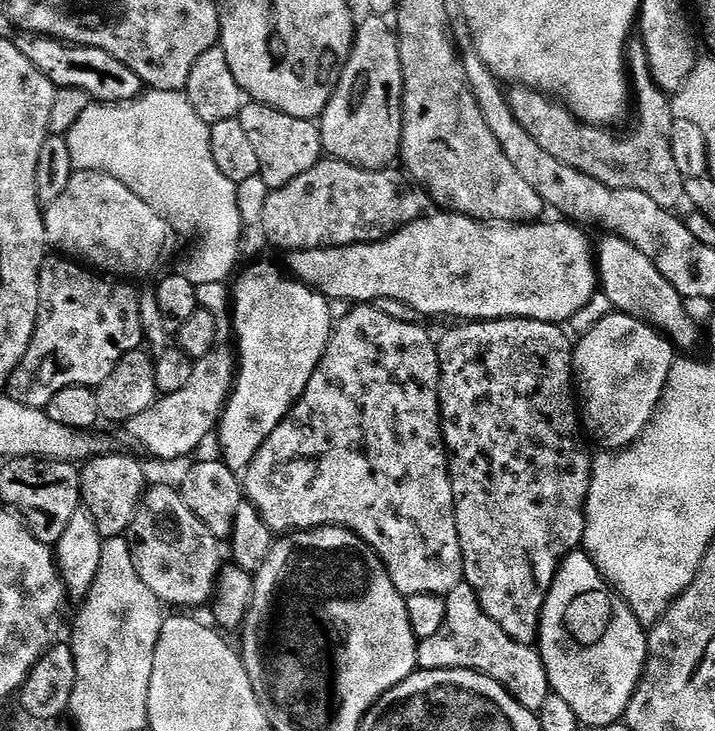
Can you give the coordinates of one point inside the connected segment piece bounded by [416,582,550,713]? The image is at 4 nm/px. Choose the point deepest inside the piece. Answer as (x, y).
(469, 639)

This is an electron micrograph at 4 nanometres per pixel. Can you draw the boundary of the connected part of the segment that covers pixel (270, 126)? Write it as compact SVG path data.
M255 102L245 103L238 118L258 154L259 175L269 190L294 182L294 178L306 174L314 165L320 163L324 147L320 141L319 123L294 118L290 114L282 114L270 106Z

